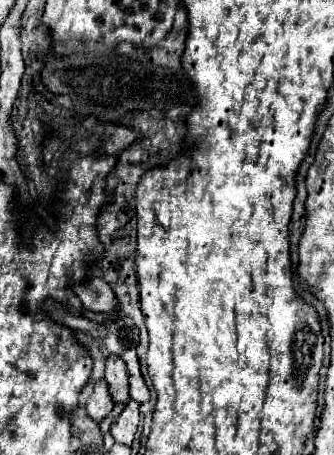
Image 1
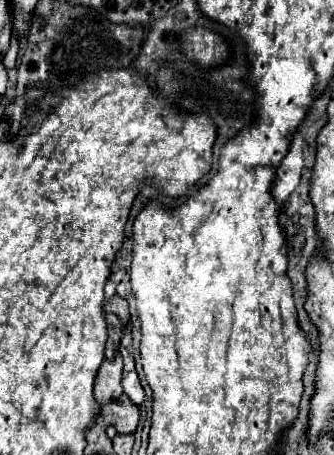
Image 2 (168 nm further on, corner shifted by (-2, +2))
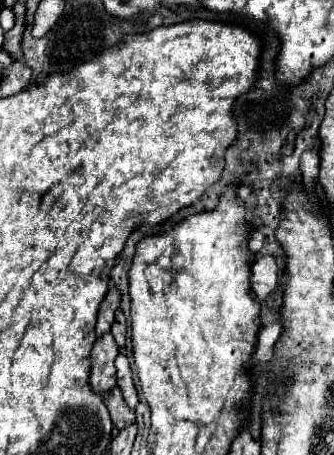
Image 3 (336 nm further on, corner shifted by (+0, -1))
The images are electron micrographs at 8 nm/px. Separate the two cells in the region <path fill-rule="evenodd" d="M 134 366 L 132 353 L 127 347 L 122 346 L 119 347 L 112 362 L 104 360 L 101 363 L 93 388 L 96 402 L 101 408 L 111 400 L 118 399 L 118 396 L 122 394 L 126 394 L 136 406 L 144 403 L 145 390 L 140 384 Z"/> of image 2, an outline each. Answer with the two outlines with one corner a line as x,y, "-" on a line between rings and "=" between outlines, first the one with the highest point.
119,347
118,350
121,357
123,357
123,372
122,372
122,388
123,394
131,400
136,406
140,406
145,401
145,390
140,384
138,373
134,363
134,357
129,352
127,347
=
118,351
112,362
104,360
101,363
93,388
96,402
101,408
123,394
122,372
123,357

